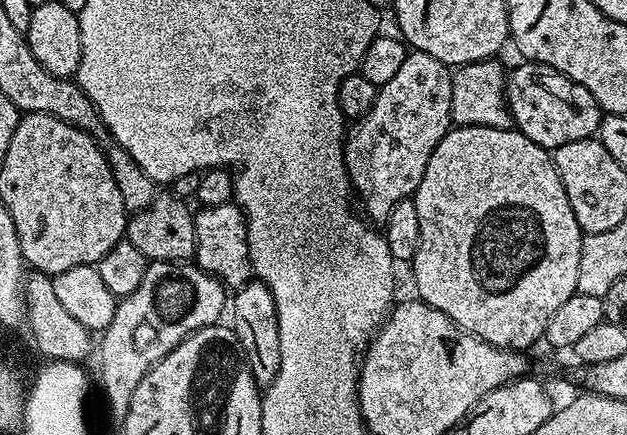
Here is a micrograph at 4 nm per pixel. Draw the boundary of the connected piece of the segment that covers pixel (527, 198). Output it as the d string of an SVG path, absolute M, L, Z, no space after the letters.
M452 127L443 136L441 143L437 143L413 200L421 223L421 243L417 243L415 258L409 262L409 269L415 276L418 300L449 315L449 319L453 319L453 323L460 325L466 333L472 333L485 343L496 345L498 349L530 350L530 345L543 337L545 327L549 323L549 315L553 315L553 311L557 311L557 307L561 307L561 303L565 303L565 299L569 299L577 291L577 267L581 267L581 247L585 236L577 223L577 215L573 215L573 207L569 207L569 195L565 195L565 187L555 170L552 154L514 127Z

